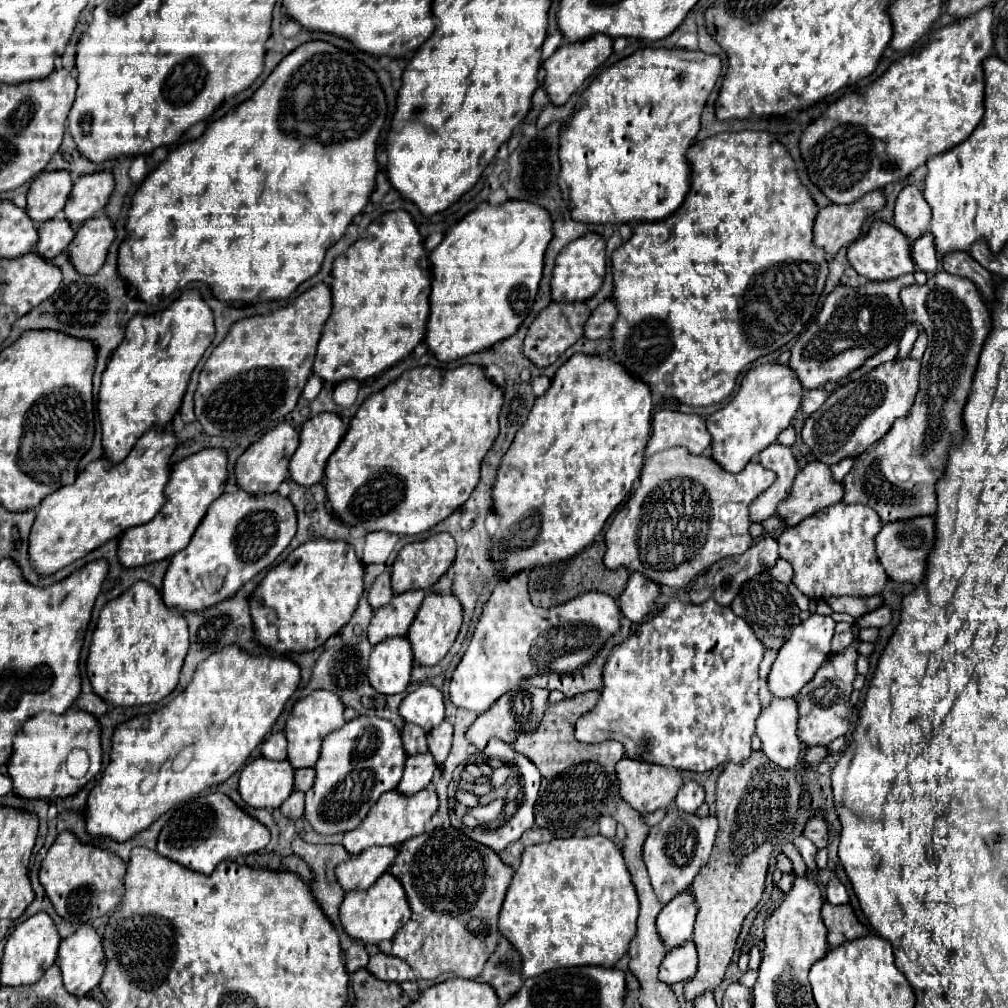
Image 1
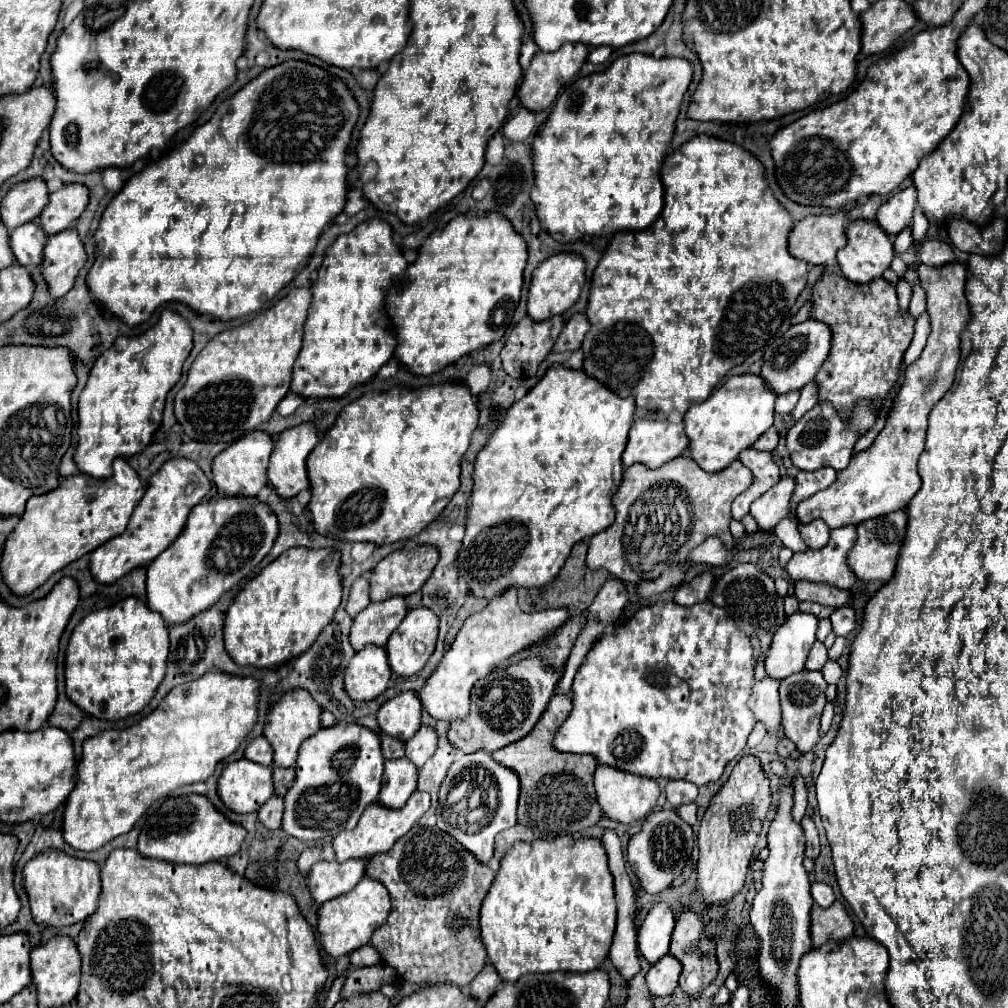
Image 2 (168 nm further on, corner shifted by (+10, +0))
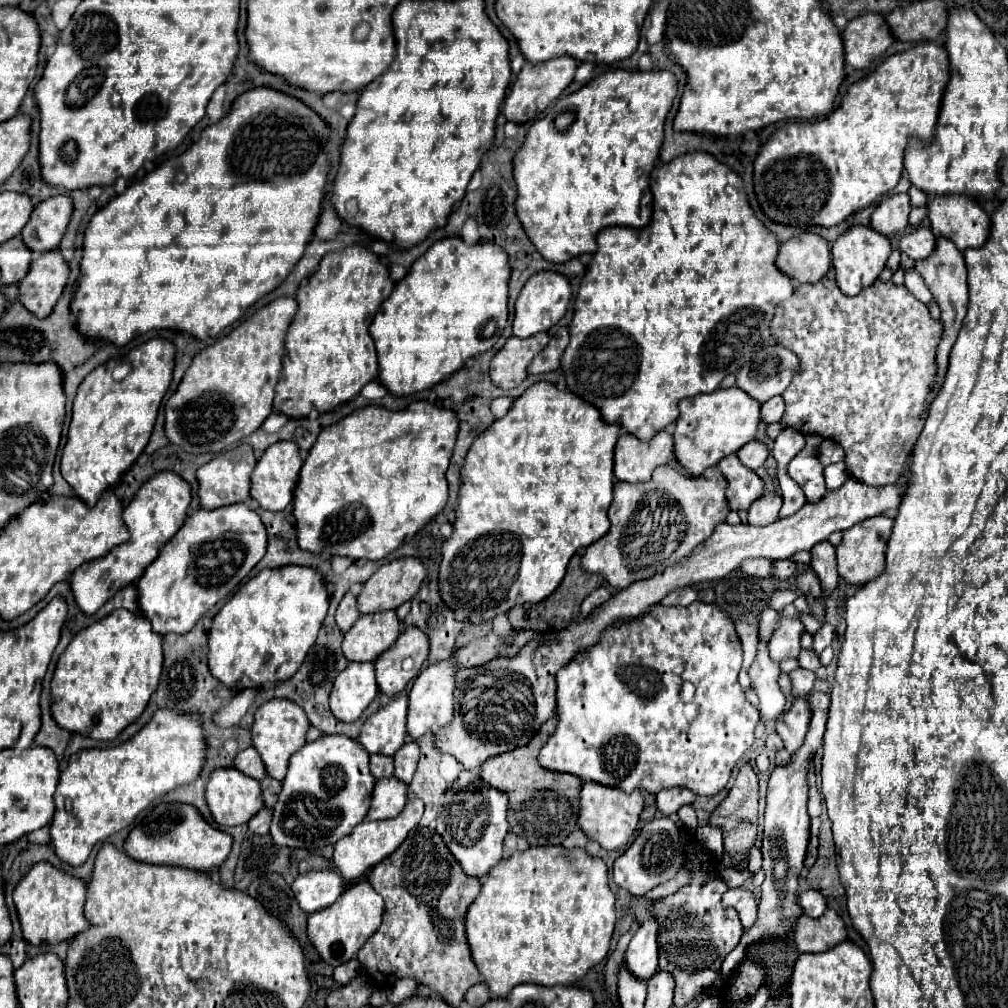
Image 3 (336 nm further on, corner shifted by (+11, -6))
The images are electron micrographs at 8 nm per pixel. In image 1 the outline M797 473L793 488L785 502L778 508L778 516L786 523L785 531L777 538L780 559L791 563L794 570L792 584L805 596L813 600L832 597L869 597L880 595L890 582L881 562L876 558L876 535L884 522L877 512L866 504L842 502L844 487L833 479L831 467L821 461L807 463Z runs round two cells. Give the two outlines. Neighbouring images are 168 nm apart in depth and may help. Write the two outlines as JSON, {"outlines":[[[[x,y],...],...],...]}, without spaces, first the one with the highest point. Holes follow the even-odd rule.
{"outlines":[[[[821,461],[807,463],[797,473],[793,488],[778,508],[778,516],[786,527],[795,526],[805,518],[842,501],[844,487],[833,479],[831,467]]],[[[839,502],[805,518],[801,523],[786,527],[777,538],[780,559],[791,563],[794,570],[792,584],[805,596],[813,600],[832,597],[853,596],[869,597],[880,595],[890,582],[881,562],[876,558],[876,535],[883,528],[884,522],[877,512],[866,504],[846,504]]]]}

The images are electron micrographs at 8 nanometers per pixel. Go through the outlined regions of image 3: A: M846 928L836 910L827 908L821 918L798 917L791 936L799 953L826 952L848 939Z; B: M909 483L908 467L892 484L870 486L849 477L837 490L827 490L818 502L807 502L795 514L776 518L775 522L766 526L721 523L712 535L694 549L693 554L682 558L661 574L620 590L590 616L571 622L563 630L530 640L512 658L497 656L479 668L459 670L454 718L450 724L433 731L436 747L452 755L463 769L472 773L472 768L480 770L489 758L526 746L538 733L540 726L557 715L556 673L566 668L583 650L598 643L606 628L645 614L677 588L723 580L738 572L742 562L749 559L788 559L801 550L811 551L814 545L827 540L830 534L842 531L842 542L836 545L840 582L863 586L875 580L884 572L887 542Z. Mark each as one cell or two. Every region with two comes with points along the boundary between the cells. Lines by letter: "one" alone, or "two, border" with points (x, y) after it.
A: one
B: two, border (894, 517), (884, 513), (873, 515), (842, 531)

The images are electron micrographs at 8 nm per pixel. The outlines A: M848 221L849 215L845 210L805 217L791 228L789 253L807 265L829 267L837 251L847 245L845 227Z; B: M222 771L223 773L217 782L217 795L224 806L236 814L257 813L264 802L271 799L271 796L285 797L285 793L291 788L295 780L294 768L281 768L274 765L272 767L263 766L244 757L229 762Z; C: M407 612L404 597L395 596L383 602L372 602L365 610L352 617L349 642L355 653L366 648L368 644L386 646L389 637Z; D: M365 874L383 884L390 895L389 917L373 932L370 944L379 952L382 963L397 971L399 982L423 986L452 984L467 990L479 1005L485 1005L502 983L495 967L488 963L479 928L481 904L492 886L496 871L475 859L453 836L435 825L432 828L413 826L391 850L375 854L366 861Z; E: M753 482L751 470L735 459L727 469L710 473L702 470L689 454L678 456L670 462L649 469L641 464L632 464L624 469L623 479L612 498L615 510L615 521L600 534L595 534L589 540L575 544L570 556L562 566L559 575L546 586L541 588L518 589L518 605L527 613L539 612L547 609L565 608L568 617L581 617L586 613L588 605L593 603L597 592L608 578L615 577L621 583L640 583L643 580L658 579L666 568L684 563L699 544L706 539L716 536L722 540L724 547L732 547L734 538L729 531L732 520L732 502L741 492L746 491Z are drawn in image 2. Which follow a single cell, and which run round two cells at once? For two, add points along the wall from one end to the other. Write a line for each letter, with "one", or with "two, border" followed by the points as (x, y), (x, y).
A: one
B: two, border (272, 767), (271, 778), (274, 794)
C: one
D: two, border (487, 963), (467, 985), (467, 989)
E: two, border (587, 540), (585, 564), (591, 569), (603, 568), (610, 576)

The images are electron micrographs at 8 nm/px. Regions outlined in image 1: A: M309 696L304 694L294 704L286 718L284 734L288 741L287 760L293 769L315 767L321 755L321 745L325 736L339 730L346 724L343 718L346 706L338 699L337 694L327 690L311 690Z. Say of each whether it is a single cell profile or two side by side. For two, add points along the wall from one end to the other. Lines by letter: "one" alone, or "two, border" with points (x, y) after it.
A: one

